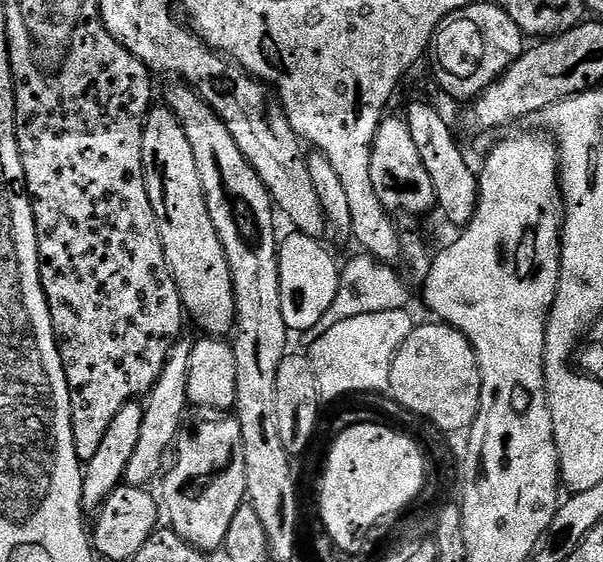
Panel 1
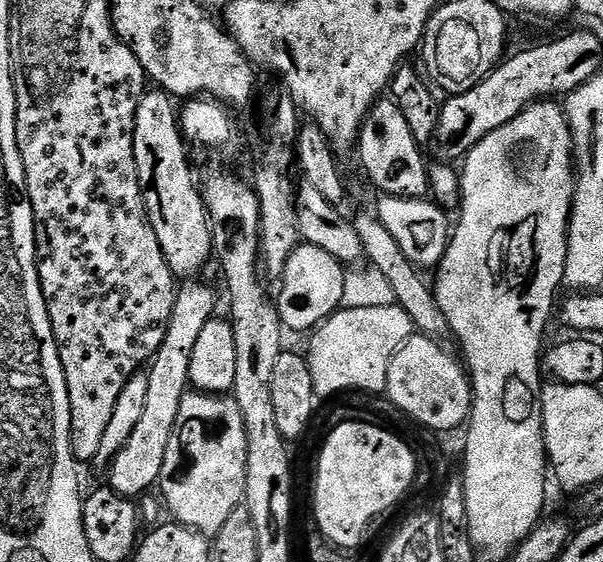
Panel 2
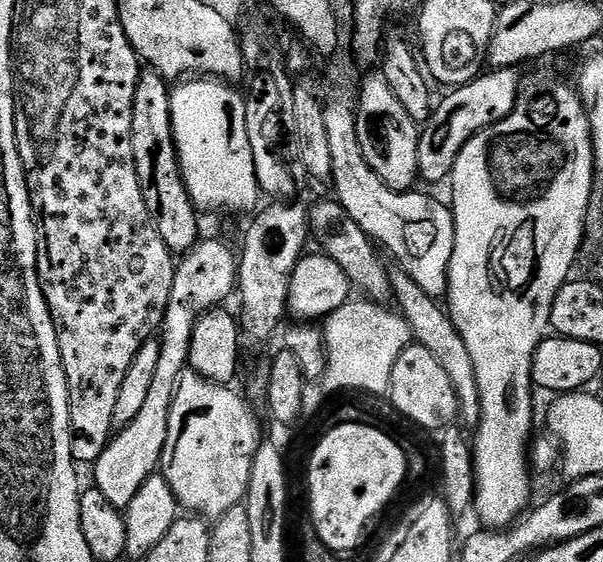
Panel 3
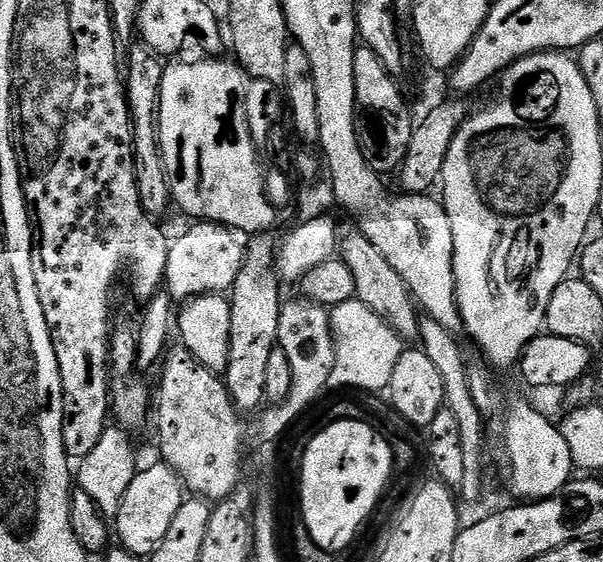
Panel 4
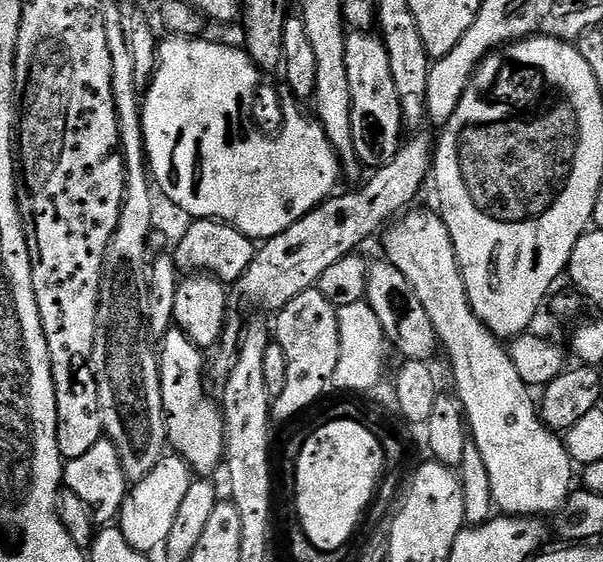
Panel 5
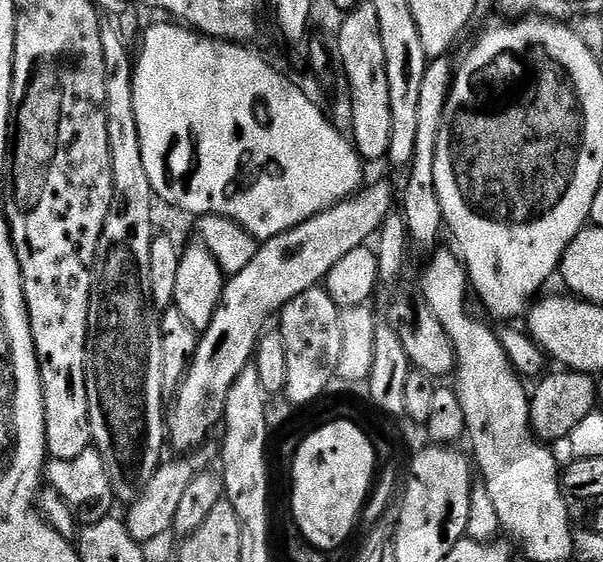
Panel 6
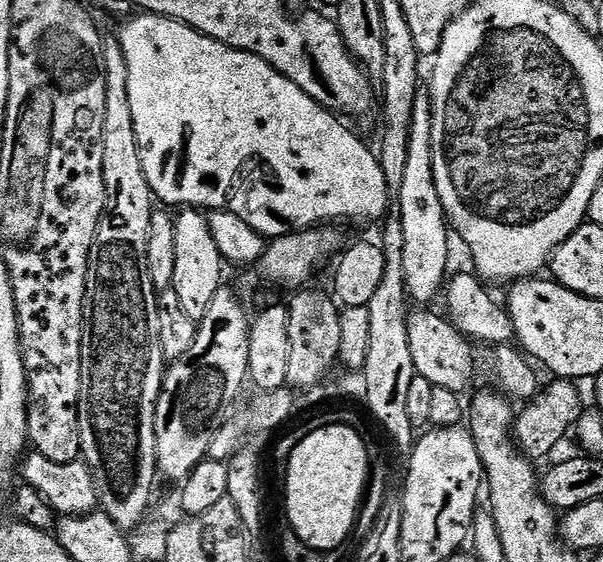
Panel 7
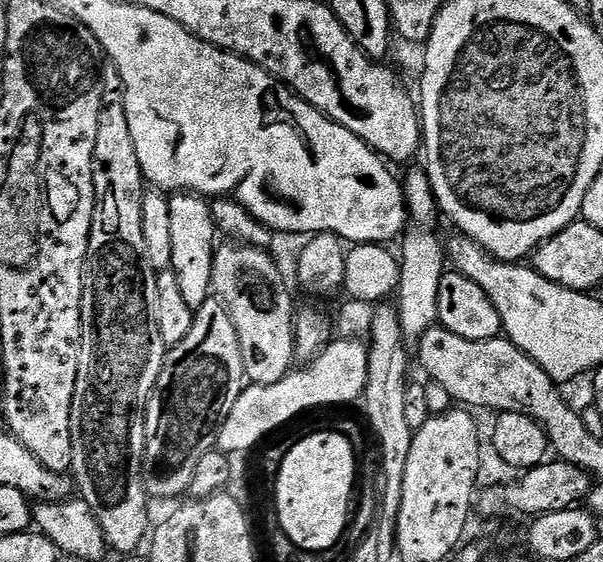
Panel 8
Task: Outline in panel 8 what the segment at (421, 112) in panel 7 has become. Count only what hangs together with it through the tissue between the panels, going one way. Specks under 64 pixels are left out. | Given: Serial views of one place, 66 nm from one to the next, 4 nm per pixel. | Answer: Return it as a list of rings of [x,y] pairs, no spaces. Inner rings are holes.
[[[427,171],[412,172],[403,177],[404,205],[408,208],[410,229],[403,237],[402,250],[400,249],[399,286],[396,291],[396,307],[405,343],[416,344],[426,332],[435,327],[438,322],[438,290],[441,278],[446,270],[446,250],[443,241],[439,240],[432,230],[438,205],[432,183],[428,180]]]

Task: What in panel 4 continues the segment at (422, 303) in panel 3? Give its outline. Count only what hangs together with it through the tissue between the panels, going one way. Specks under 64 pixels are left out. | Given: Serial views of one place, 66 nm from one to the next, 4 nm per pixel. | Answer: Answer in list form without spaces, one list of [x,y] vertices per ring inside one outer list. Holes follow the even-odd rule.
[[[424,318],[420,322],[420,334],[418,344],[434,362],[438,369],[438,375],[442,377],[444,387],[444,407],[458,418],[458,431],[462,437],[462,482],[458,489],[458,496],[461,501],[472,504],[484,492],[484,420],[485,417],[474,406],[474,394],[470,394],[470,378],[468,370],[469,361],[464,361],[464,352],[460,349],[457,333],[446,330],[446,326],[440,326],[438,322]]]

